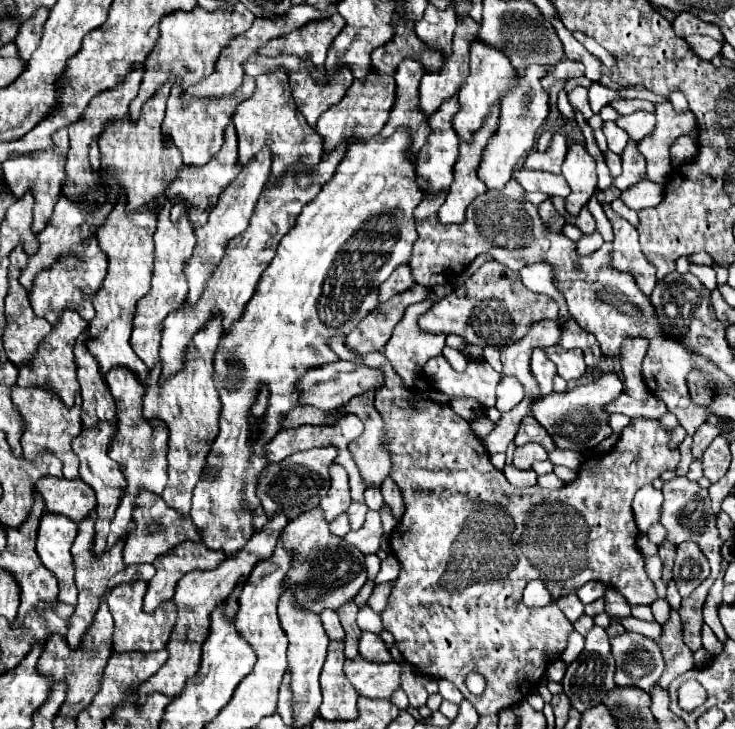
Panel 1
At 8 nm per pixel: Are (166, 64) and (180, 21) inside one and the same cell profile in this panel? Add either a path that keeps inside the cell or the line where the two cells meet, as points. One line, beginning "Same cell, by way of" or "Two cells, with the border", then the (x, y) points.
Same cell, by way of (174, 44)

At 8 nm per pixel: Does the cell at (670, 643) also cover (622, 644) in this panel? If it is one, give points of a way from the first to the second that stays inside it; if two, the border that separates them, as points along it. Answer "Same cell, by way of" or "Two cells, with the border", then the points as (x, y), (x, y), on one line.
Two cells, with the border (656, 640), (656, 642), (659, 644), (659, 647), (661, 648), (665, 660), (665, 670), (663, 671), (663, 674), (661, 675), (658, 684)

